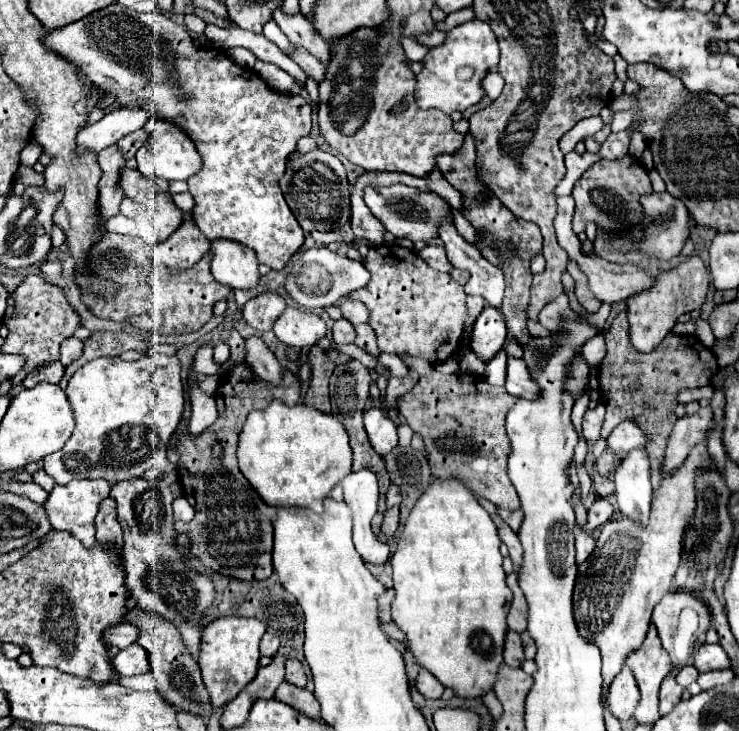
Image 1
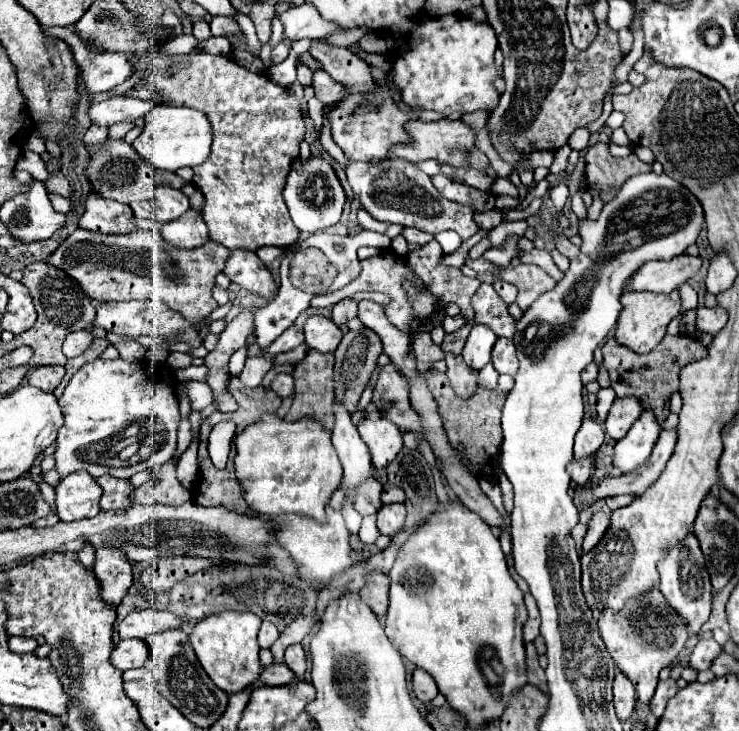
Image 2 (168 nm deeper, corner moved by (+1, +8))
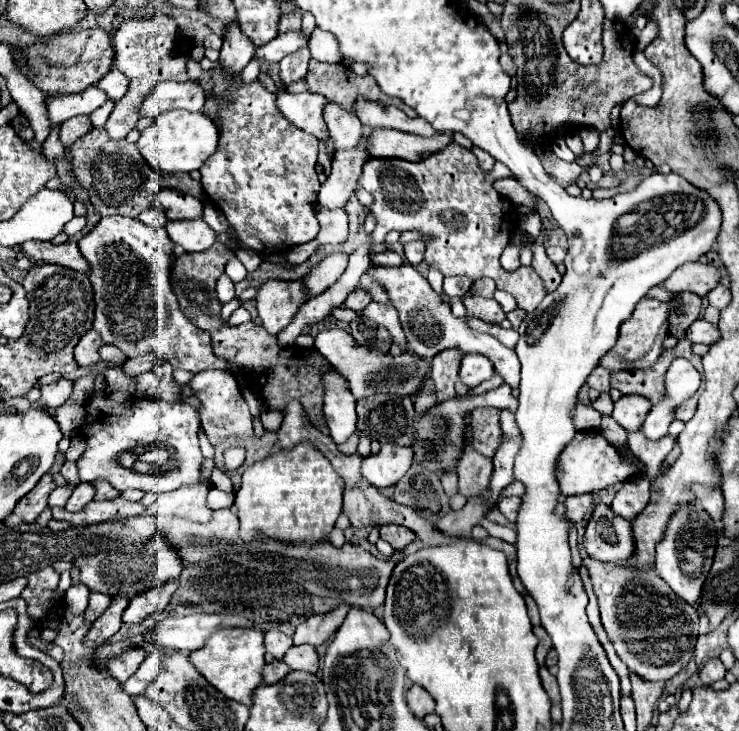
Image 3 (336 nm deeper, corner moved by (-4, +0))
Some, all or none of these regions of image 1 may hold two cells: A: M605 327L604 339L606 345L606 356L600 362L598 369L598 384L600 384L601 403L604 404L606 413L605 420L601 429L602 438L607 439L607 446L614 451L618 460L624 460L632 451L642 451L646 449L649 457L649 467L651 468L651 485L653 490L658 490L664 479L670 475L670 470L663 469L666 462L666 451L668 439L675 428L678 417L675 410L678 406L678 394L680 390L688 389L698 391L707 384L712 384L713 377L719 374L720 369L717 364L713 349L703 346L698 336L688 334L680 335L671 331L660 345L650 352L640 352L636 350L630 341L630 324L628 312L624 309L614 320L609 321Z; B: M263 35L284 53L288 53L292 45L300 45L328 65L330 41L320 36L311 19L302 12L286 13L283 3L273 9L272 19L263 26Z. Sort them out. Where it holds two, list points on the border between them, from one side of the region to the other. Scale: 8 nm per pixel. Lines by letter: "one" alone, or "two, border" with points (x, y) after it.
A: two, border (607, 439), (607, 436), (618, 423), (625, 419), (630, 419), (645, 435), (645, 448)
B: two, border (272, 18), (282, 32), (291, 45)

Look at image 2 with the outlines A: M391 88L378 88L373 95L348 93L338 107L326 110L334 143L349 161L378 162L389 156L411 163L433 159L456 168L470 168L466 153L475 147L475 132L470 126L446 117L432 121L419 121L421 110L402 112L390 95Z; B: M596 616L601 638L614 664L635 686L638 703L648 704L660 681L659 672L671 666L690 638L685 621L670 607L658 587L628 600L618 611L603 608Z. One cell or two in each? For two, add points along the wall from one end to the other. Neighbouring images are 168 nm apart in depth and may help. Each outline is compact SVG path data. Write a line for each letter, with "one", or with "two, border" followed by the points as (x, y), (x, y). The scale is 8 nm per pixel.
A: two, border (416, 119), (409, 119), (402, 126), (410, 141), (395, 143), (389, 149), (390, 155)
B: one

